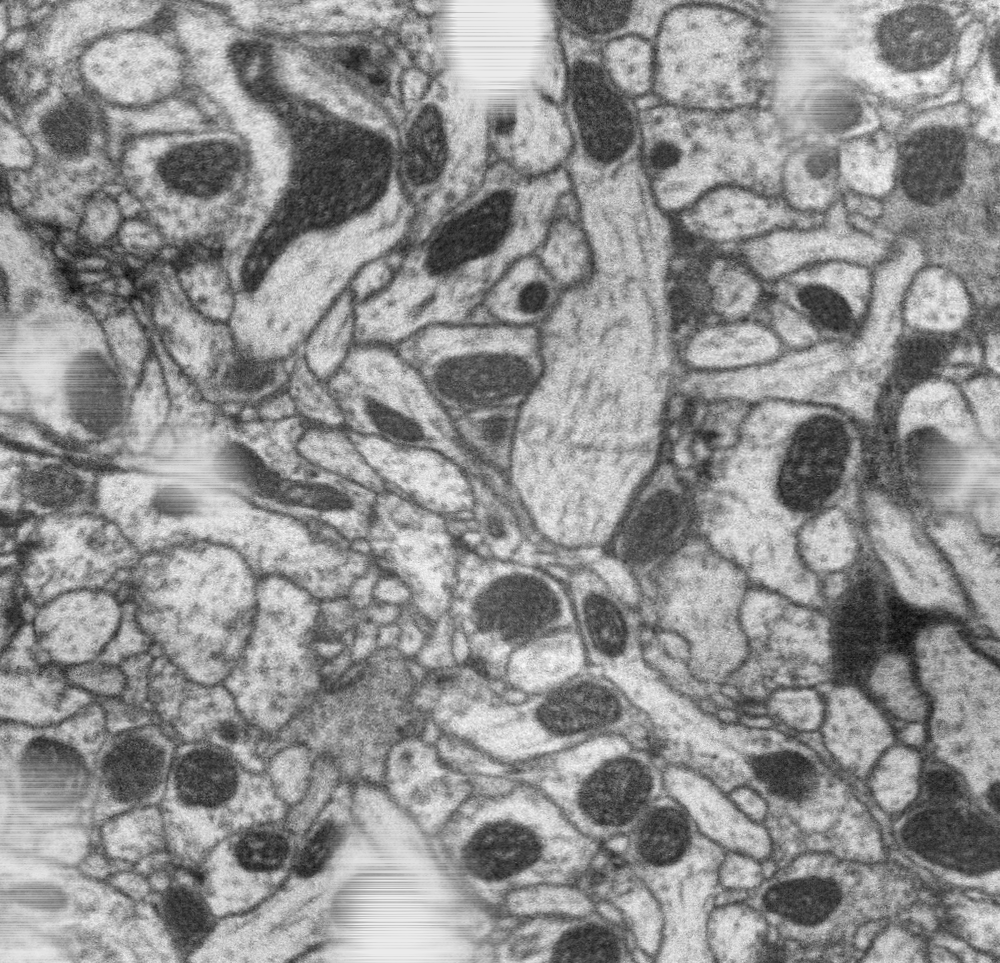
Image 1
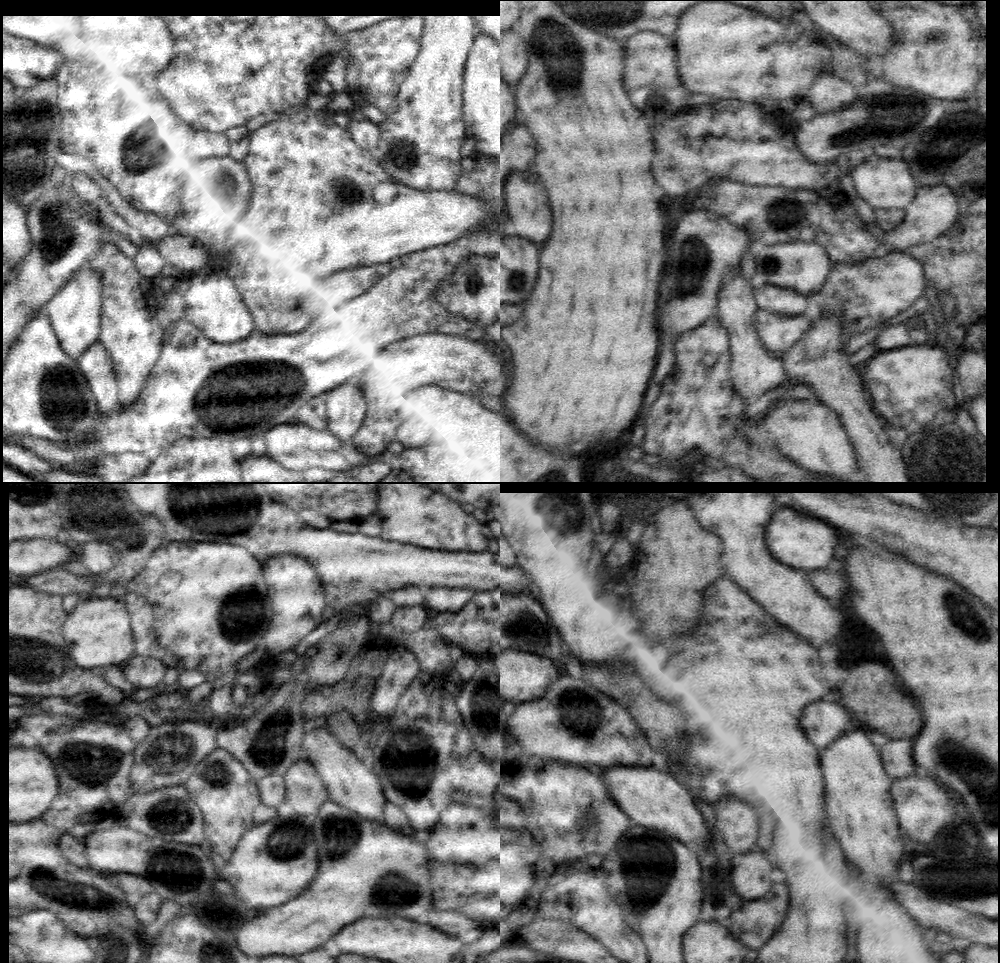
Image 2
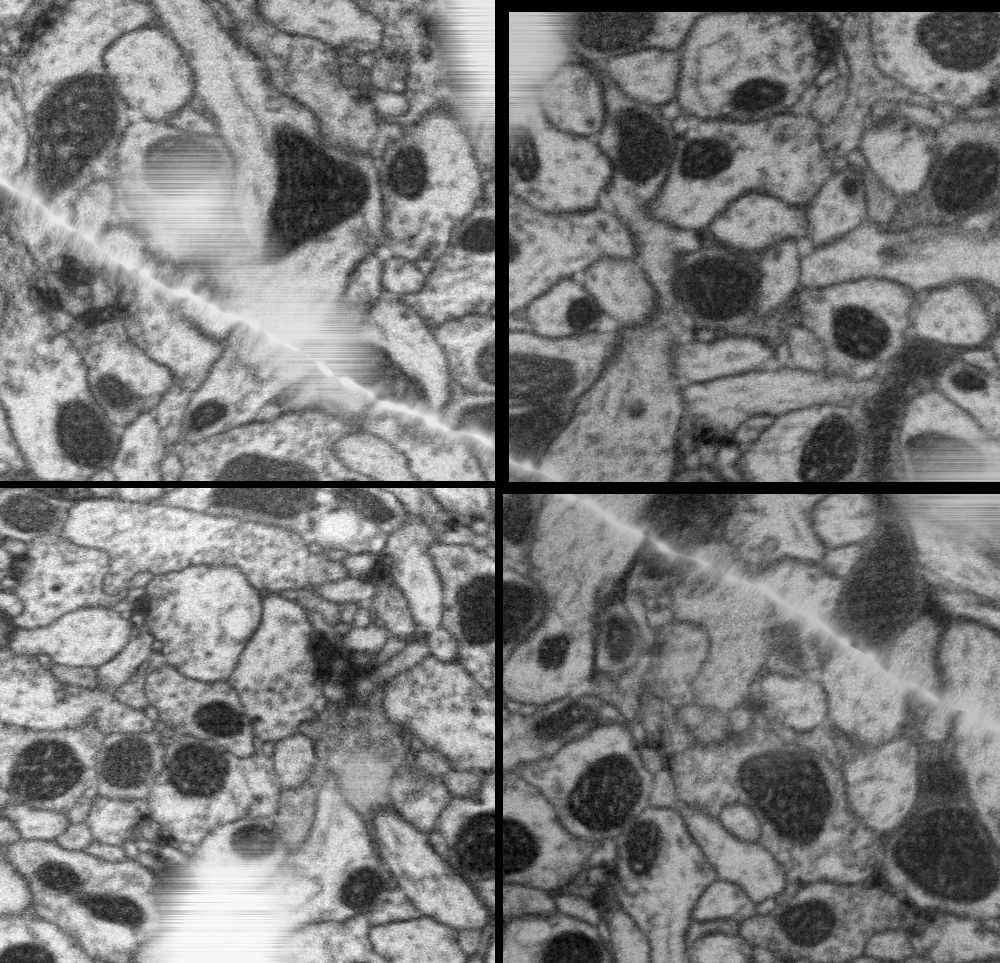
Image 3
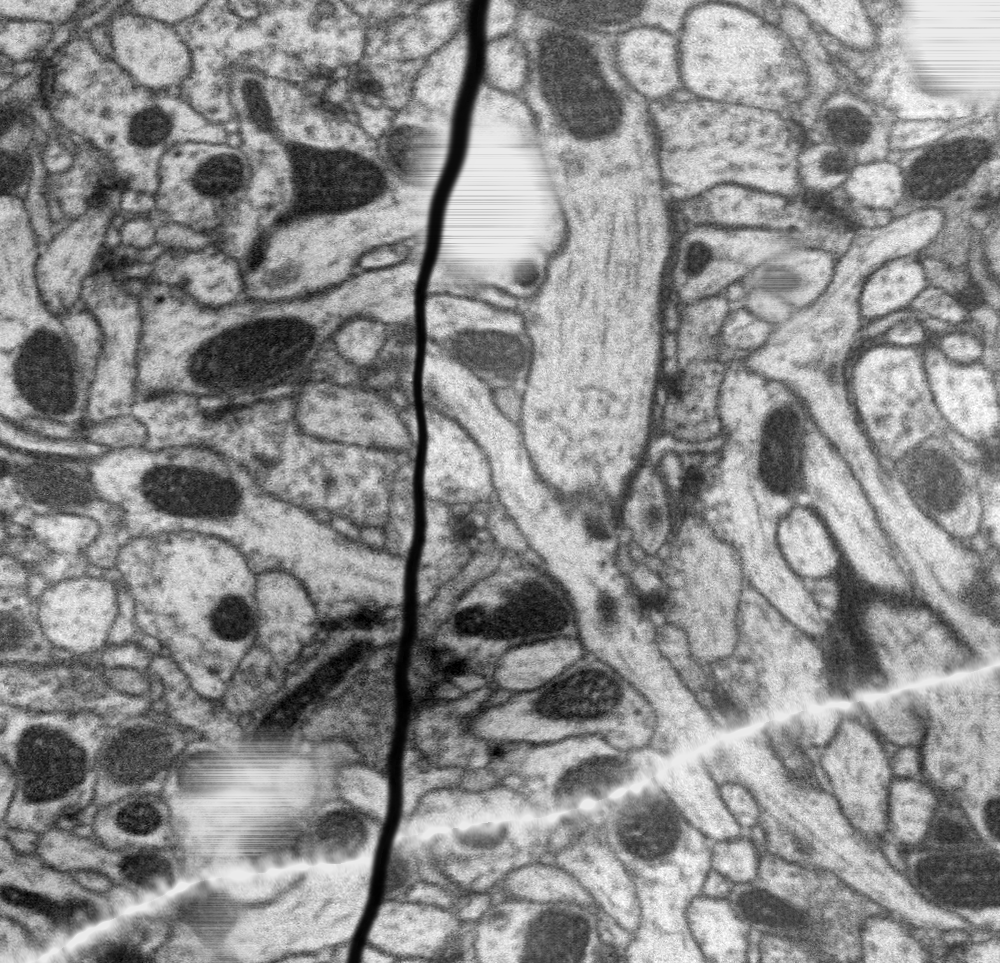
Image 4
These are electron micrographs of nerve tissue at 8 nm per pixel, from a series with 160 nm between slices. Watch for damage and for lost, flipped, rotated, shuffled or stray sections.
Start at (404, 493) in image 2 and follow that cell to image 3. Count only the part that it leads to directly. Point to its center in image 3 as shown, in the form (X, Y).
(412, 570)

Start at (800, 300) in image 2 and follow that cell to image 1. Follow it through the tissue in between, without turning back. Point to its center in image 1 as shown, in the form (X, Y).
(796, 332)

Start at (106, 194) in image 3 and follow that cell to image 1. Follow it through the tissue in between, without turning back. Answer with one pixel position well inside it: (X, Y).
(103, 214)

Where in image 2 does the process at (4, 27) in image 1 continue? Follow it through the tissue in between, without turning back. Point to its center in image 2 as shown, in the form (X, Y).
(23, 63)

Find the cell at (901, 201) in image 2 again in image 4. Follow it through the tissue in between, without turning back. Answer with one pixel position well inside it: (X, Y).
(876, 185)

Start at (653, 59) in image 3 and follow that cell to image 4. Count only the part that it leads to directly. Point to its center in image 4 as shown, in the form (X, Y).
(647, 56)

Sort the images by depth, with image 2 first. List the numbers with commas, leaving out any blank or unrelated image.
2, 4, 1, 3

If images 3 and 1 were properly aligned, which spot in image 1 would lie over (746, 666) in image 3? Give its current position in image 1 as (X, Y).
(735, 670)

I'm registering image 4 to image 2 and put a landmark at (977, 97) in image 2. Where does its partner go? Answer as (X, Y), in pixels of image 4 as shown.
(986, 120)

